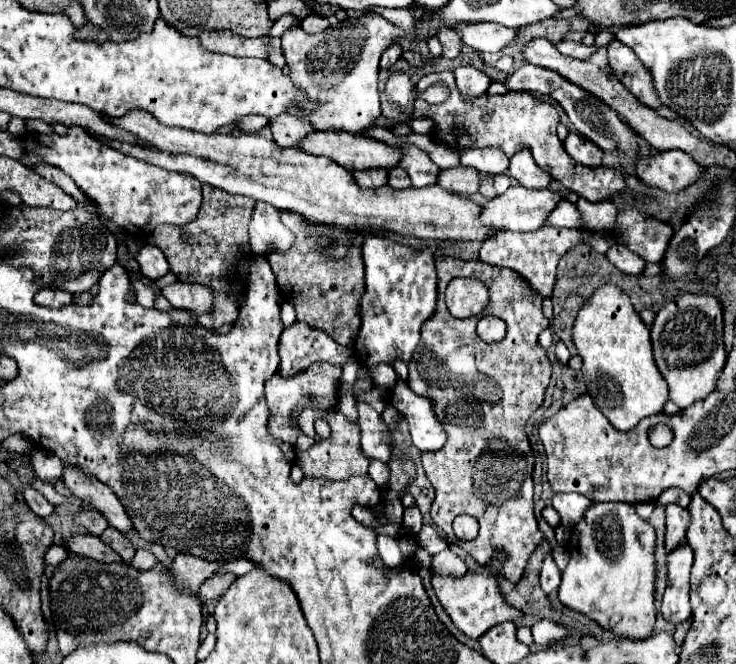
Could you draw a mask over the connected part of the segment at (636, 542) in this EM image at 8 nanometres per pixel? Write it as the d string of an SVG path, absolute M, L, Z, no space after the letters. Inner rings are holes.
M592 504L572 528L566 548L570 552L570 562L562 572L562 584L558 590L560 602L596 620L606 630L632 638L648 638L656 620L656 530L642 520L630 504Z

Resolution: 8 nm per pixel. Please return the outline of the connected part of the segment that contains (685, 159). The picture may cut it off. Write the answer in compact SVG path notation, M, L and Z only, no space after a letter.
M680 150L660 152L656 156L640 156L636 160L636 176L644 184L662 188L666 192L684 190L700 176L700 172L702 168L692 160L692 156Z

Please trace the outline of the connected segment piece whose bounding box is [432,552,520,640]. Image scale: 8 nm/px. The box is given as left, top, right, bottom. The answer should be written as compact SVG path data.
M500 552L496 554L496 560L492 560L490 566L484 568L484 572L480 574L466 574L464 578L444 578L444 576L436 576L432 578L432 586L434 592L438 594L442 606L446 608L446 612L450 614L452 622L468 636L468 638L480 638L484 632L488 632L492 626L512 620L516 622L520 618L520 610L508 606L502 598L502 592L498 588L498 578L496 574L496 564L500 562Z

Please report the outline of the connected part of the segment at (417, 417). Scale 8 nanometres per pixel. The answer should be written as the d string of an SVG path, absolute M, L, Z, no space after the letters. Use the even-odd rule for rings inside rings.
M398 378L390 392L390 404L404 414L410 426L412 442L422 452L434 452L444 446L446 432L438 426L434 418L434 408L428 398L416 396L404 380Z

